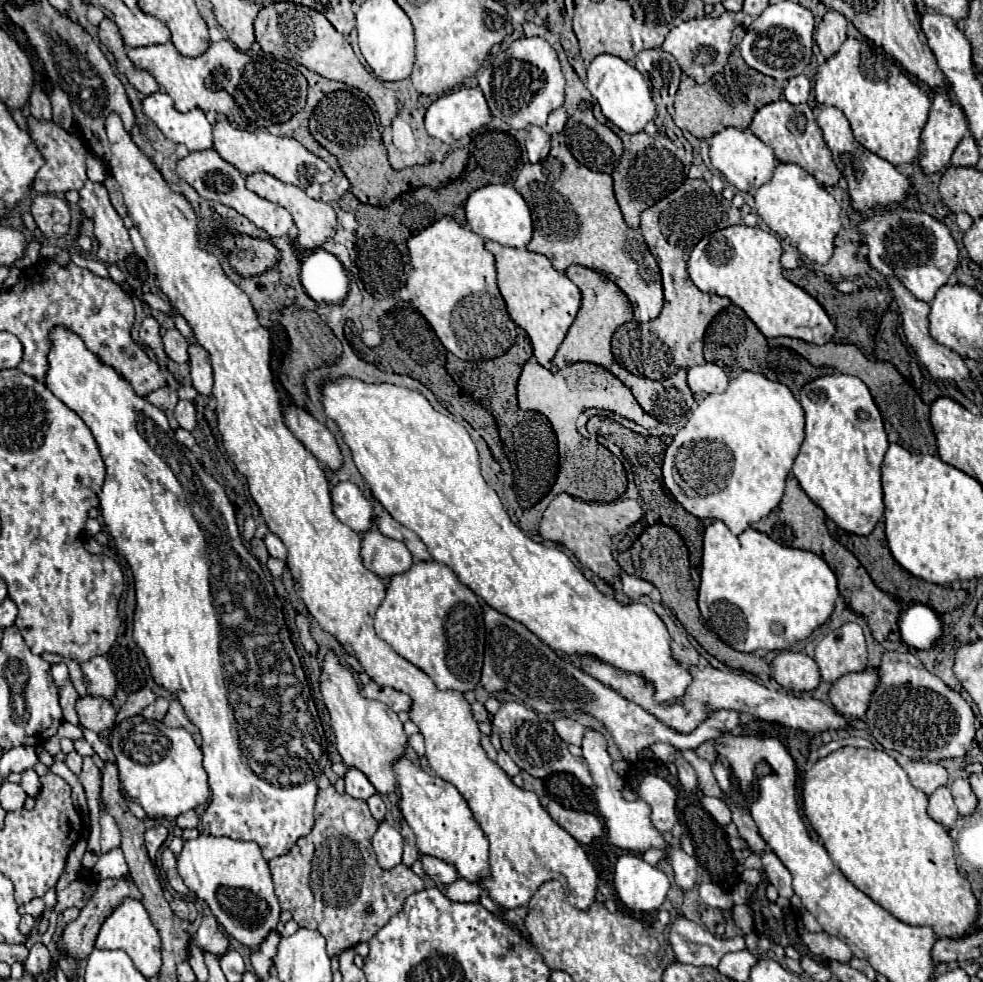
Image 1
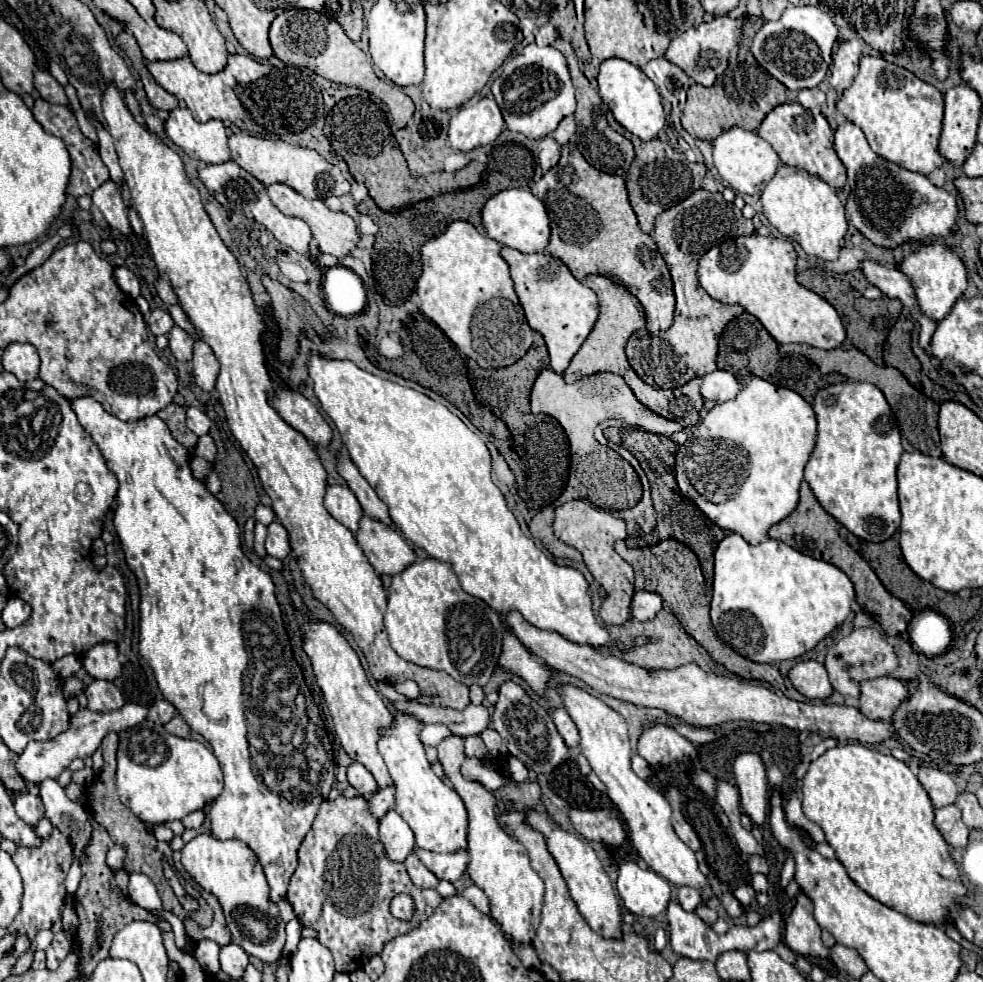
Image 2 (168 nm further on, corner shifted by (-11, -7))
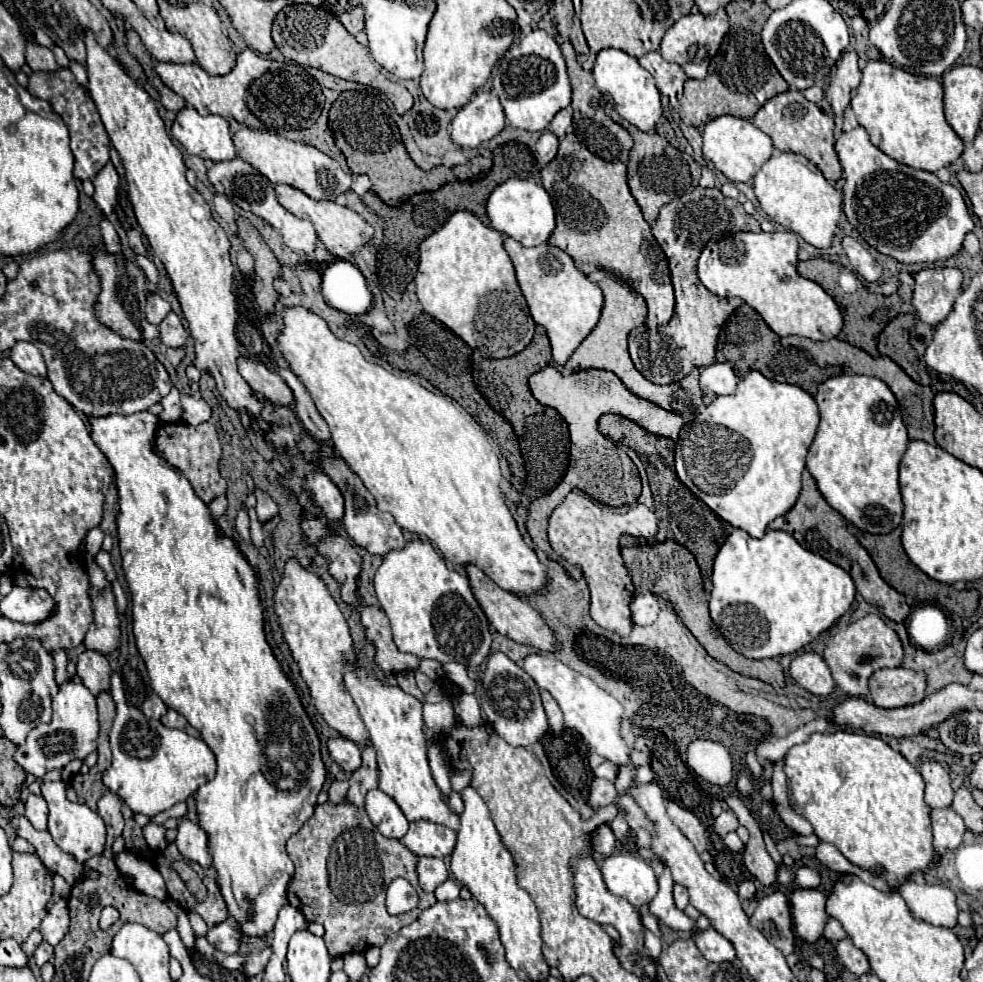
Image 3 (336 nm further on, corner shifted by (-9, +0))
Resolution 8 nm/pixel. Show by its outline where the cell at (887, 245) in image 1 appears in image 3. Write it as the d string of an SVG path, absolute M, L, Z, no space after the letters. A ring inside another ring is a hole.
M942 266L942 268L932 268L932 270L920 270L920 272L912 274L912 278L916 282L912 304L918 312L918 318L922 322L926 322L928 326L940 324L952 312L954 300L962 292L962 272L958 268Z

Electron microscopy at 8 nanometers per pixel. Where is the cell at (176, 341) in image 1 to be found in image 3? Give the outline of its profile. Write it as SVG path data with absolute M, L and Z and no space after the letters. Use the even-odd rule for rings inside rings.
M170 312L162 324L160 324L160 340L168 346L168 348L184 348L188 342L188 332L184 330L180 318Z

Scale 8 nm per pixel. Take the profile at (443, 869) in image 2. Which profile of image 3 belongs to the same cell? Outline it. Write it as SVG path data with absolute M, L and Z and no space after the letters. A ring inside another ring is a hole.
M414 822L410 824L410 830L400 840L408 850L412 850L416 856L434 856L434 858L446 858L450 852L454 852L456 844L456 832L432 822Z

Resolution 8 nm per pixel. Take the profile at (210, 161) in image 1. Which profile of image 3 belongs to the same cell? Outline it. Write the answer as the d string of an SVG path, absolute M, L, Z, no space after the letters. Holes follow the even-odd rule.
M242 158L214 162L214 166L208 170L208 180L216 188L216 192L228 196L228 200L232 204L236 204L238 208L242 208L246 212L256 214L258 218L266 220L272 228L276 228L282 234L288 248L292 248L294 252L300 252L300 254L314 252L316 240L318 240L314 226L308 220L302 220L298 216L294 216L292 212L288 212L286 208L282 208L274 196L274 184L268 178L264 178L258 170L254 170L248 162L244 162Z

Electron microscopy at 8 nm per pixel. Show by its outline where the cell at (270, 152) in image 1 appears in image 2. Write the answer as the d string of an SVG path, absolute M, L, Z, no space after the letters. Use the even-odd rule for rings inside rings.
M234 133L228 143L232 151L232 161L236 161L242 169L252 173L266 187L274 183L284 183L298 191L300 195L304 195L306 199L326 199L330 195L340 197L350 191L350 183L344 179L340 169L328 163L322 155L318 155L312 149L288 145L280 139L254 137L250 133Z

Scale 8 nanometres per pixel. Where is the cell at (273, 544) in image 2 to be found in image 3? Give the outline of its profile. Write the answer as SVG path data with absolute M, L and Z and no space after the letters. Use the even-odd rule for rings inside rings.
M256 488L256 498L258 498L258 504L256 504L256 514L258 514L258 520L260 520L260 524L266 524L268 520L272 520L274 516L278 516L278 506L272 502L272 498L266 494L266 492L262 492L262 490L258 490Z

